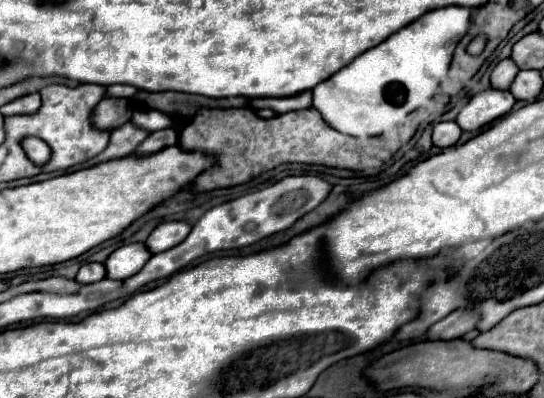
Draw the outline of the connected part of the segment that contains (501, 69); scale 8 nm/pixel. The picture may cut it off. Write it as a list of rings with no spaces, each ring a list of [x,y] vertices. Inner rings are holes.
[[[512,59],[500,61],[500,63],[494,67],[492,77],[490,77],[492,87],[496,87],[496,89],[510,89],[510,85],[512,85],[514,77],[518,75],[518,71],[520,71],[520,69],[516,67],[516,63],[514,63]]]

